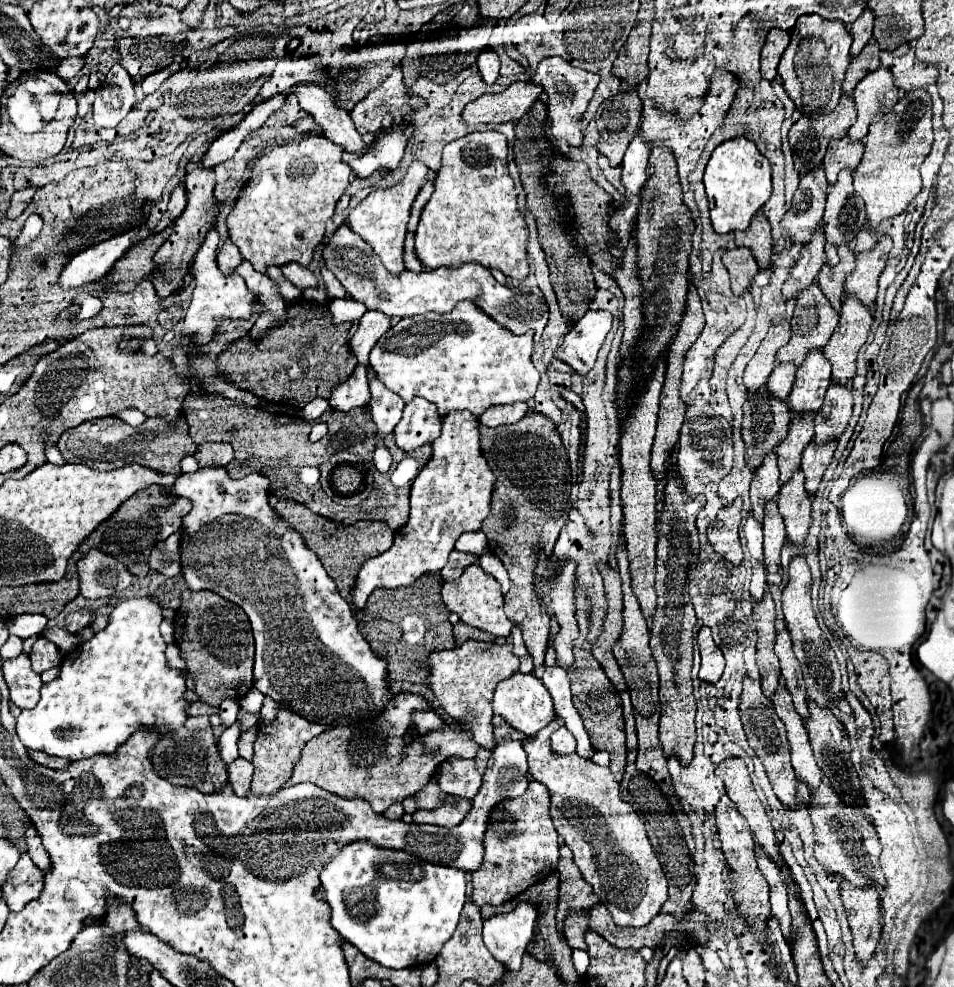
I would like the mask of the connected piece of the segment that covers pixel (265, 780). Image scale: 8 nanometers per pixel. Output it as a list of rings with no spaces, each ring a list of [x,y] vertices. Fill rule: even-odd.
[[[280,710],[278,718],[270,724],[270,726],[262,726],[254,744],[254,778],[252,778],[252,792],[254,794],[274,794],[282,788],[284,782],[288,782],[288,778],[292,776],[292,768],[296,764],[296,760],[300,758],[302,748],[306,746],[306,742],[310,742],[314,736],[322,734],[324,730],[328,730],[324,724],[318,722],[310,722],[294,712],[288,710]]]

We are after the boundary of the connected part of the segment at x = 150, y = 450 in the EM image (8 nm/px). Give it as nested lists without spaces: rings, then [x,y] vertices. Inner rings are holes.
[[[160,416],[156,420],[146,420],[142,426],[132,428],[120,418],[100,418],[90,420],[88,424],[80,424],[64,432],[64,438],[58,442],[58,450],[64,454],[66,462],[84,464],[96,470],[116,470],[128,464],[140,464],[152,468],[160,474],[176,474],[180,476],[180,462],[184,456],[196,452],[196,444],[188,434],[188,424],[184,418],[176,422],[176,428],[168,428]]]

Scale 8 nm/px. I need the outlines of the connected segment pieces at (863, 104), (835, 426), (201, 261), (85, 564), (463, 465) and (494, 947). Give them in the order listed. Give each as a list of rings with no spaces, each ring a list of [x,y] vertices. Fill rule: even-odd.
[[[880,66],[878,70],[864,76],[854,88],[854,100],[858,110],[858,120],[848,130],[850,140],[862,140],[868,134],[872,118],[880,110],[888,110],[898,102],[898,88],[894,86],[890,68]]]
[[[830,384],[824,404],[814,416],[814,424],[816,424],[814,442],[824,444],[830,438],[842,436],[852,416],[852,406],[854,406],[854,400],[852,400],[850,388],[840,384]]]
[[[208,232],[200,252],[196,254],[194,260],[194,280],[196,280],[196,288],[194,288],[194,296],[192,302],[186,310],[184,316],[184,324],[182,324],[182,338],[188,338],[190,342],[194,342],[200,350],[214,340],[218,326],[222,320],[248,320],[254,312],[254,302],[258,300],[258,296],[254,292],[250,292],[246,288],[244,278],[240,278],[238,274],[222,274],[218,270],[216,264],[216,248],[218,248],[218,232]]]
[[[100,550],[88,552],[78,562],[78,574],[80,594],[90,600],[114,596],[120,590],[128,588],[132,582],[132,576],[124,568],[124,564],[120,564],[116,558],[110,558]]]
[[[452,412],[446,416],[442,424],[442,434],[438,440],[432,442],[434,456],[430,462],[420,470],[412,484],[410,492],[410,520],[408,524],[396,532],[394,544],[390,550],[384,554],[366,560],[362,564],[356,582],[352,586],[352,612],[362,610],[366,606],[368,596],[372,594],[374,588],[384,586],[384,588],[402,588],[408,584],[414,584],[424,572],[436,572],[442,570],[444,564],[448,562],[450,552],[454,550],[456,540],[464,532],[476,532],[480,530],[482,520],[490,512],[490,498],[492,498],[492,484],[494,484],[494,474],[488,468],[484,456],[480,456],[480,432],[478,432],[478,420],[470,412]]]
[[[520,902],[510,914],[496,914],[484,920],[484,944],[490,954],[508,970],[518,970],[526,946],[536,926],[536,910],[528,902]]]

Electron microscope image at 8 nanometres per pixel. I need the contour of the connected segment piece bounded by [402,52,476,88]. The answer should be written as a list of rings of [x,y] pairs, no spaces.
[[[452,52],[452,54],[442,54],[442,56],[426,56],[426,58],[412,58],[412,60],[404,60],[402,64],[402,72],[404,72],[404,82],[408,82],[408,86],[412,88],[416,78],[420,76],[428,76],[434,82],[450,82],[460,70],[468,68],[472,62],[476,60],[476,56],[472,56],[472,52]]]

